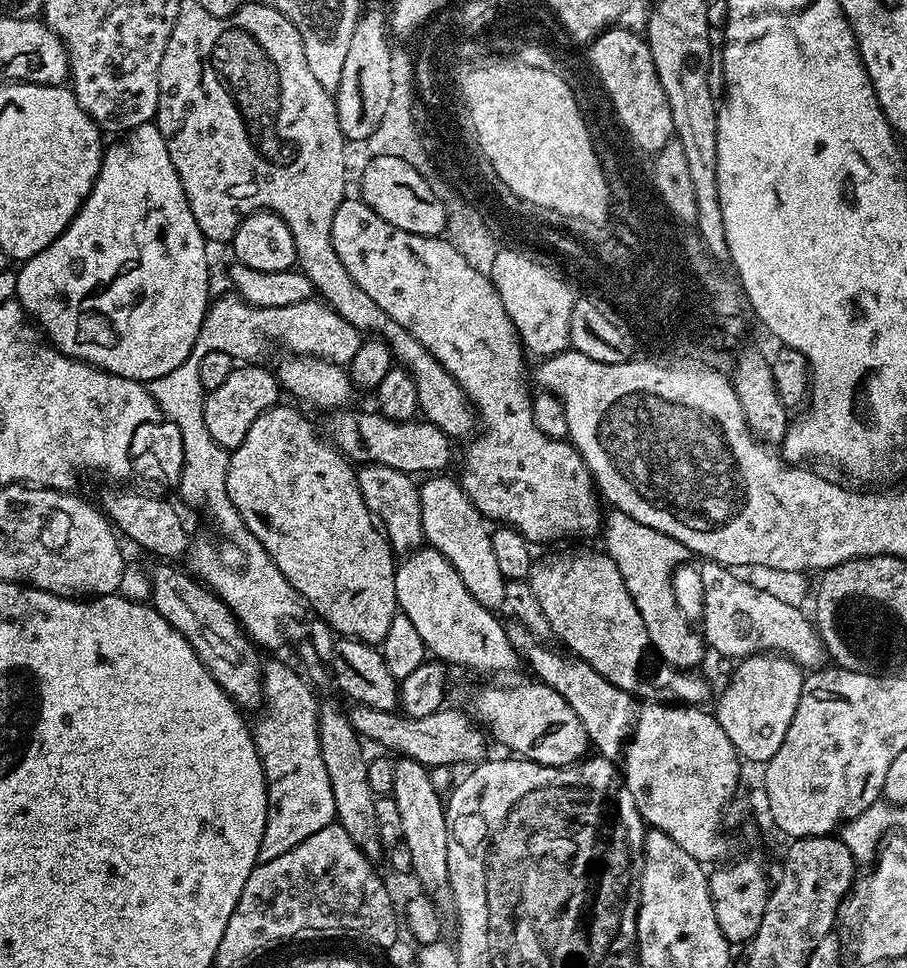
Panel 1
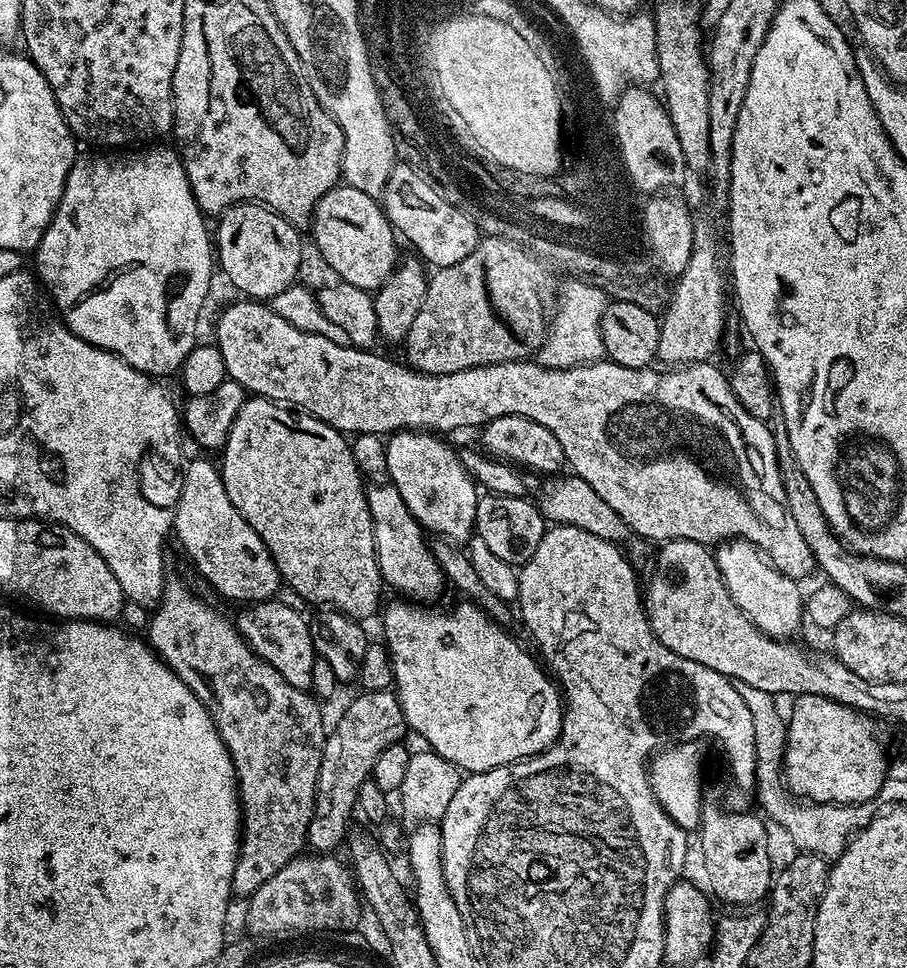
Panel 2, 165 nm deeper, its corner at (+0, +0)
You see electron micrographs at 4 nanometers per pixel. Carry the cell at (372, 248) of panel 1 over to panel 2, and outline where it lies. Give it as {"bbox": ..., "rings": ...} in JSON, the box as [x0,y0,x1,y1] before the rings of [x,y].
{"bbox":[310,187,398,290],"rings":[[[344,187],[332,188],[317,202],[310,221],[312,240],[341,281],[362,289],[375,290],[384,285],[386,278],[390,278],[392,269],[398,263],[397,237],[377,197],[375,200],[360,188]]]}

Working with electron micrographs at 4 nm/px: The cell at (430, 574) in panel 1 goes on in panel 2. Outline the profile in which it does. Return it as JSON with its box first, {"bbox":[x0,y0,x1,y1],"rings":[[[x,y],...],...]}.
{"bbox":[364,482,446,602],"rings":[[[372,482],[364,489],[366,494],[366,502],[370,510],[370,518],[374,526],[374,546],[376,547],[376,561],[380,567],[380,578],[385,585],[388,584],[392,588],[397,588],[400,594],[411,598],[416,602],[432,602],[436,595],[443,588],[446,588],[444,579],[444,571],[440,568],[440,563],[434,558],[429,541],[424,541],[426,537],[425,529],[420,527],[410,514],[410,510],[406,506],[406,502],[402,502],[402,494],[398,494],[398,490],[390,482]]]}

